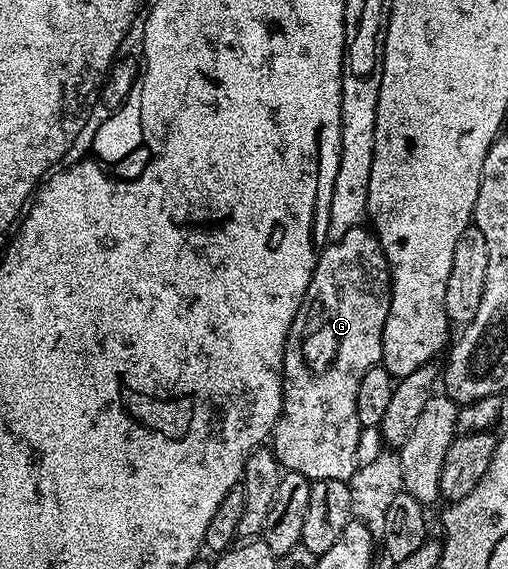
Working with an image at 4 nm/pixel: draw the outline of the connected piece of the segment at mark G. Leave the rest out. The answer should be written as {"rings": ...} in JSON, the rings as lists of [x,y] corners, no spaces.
{"rings":[[[358,227],[326,246],[325,250],[320,250],[311,283],[285,340],[285,354],[281,360],[281,413],[271,434],[271,448],[282,470],[303,475],[311,483],[348,482],[359,465],[357,448],[361,445],[363,430],[355,411],[355,399],[363,375],[380,362],[391,292],[389,260],[381,250],[376,233]]]}

